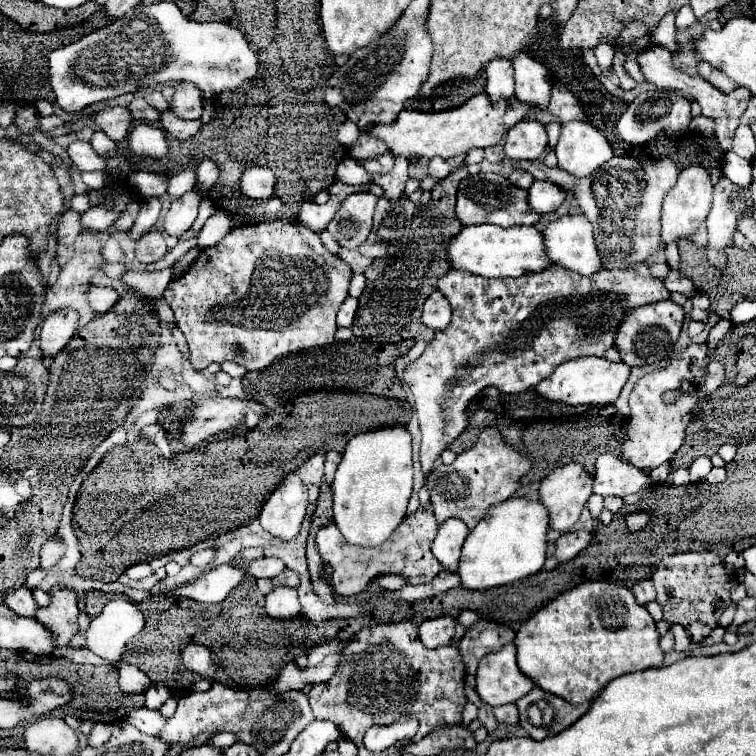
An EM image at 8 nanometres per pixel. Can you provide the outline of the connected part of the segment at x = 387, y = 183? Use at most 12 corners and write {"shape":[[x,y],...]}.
{"shape":[[395,157],[395,167],[373,175],[383,197],[395,201],[403,195],[409,161]]}

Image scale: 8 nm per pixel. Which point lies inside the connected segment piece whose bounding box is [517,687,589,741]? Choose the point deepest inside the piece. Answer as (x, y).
(541, 715)

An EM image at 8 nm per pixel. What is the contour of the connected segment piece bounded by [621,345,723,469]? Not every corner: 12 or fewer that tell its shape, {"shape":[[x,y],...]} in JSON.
{"shape":[[691,345],[631,391],[621,459],[655,469],[683,445],[723,365]]}

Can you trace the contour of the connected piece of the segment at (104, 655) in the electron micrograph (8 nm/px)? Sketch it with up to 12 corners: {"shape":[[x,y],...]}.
{"shape":[[124,598],[105,605],[87,647],[119,663],[143,629],[143,613]]}

